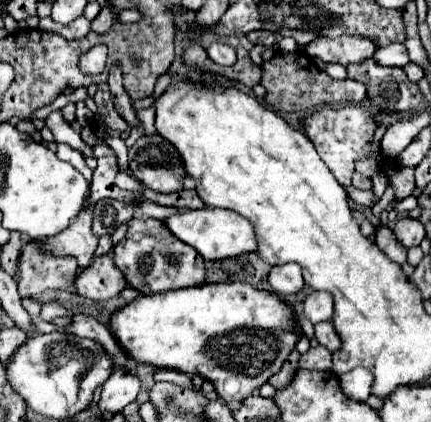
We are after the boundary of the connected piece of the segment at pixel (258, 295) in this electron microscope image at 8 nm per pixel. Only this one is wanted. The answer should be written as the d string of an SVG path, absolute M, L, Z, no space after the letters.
M207 283L203 287L187 287L155 295L139 295L125 307L117 309L109 327L119 345L137 363L153 365L157 369L177 369L187 375L201 375L211 381L217 395L231 403L247 399L257 387L267 383L285 363L287 355L297 343L293 329L293 311L277 299L277 295L251 287L249 283Z

